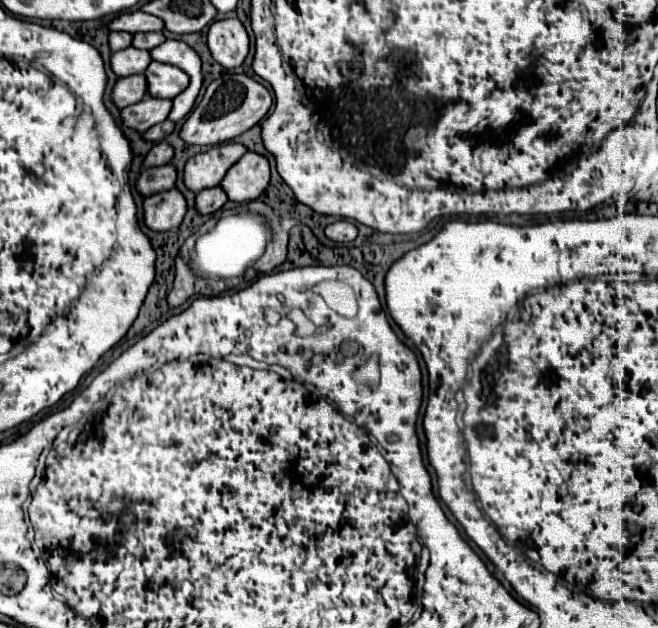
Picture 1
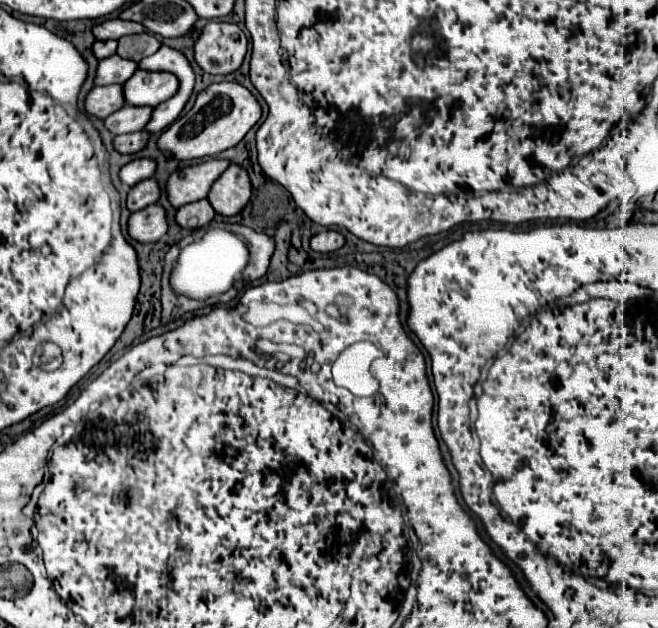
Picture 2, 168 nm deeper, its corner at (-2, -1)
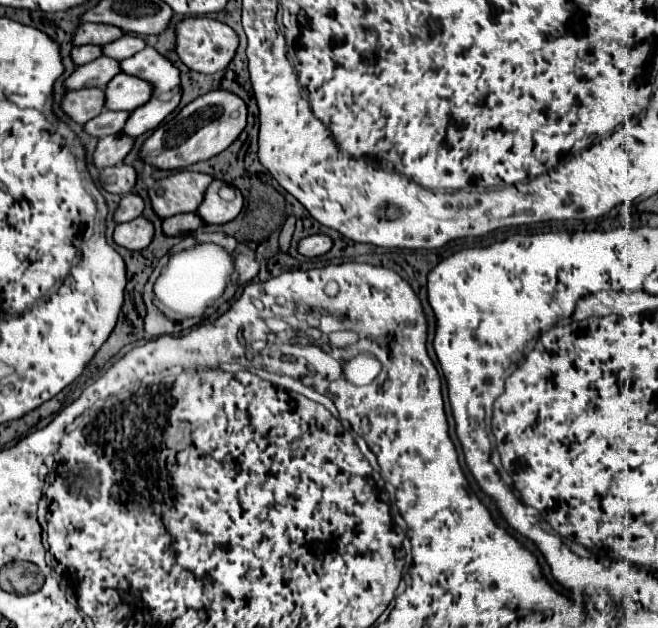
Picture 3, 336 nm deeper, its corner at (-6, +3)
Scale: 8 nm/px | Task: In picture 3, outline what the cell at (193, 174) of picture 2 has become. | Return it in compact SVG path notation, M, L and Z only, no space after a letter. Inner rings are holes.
M177 171L165 179L155 181L149 189L151 207L157 217L167 219L179 213L193 213L203 201L207 185L213 181L211 175Z

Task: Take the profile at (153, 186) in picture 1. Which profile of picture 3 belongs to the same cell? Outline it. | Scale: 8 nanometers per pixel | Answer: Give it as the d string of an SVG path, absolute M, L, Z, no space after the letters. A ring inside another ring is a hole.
M129 193L121 199L119 203L119 209L115 209L113 213L113 221L119 225L119 223L127 223L135 217L139 217L143 213L143 199L135 193Z

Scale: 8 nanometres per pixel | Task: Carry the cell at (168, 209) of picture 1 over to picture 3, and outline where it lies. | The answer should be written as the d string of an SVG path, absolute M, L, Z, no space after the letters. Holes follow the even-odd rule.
M137 217L129 223L117 225L113 231L113 241L129 251L145 249L151 243L151 239L153 239L153 225L145 217Z

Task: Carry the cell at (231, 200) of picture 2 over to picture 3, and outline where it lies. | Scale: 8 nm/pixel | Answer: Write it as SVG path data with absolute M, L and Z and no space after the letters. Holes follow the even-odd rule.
M213 181L209 187L207 187L207 193L205 193L205 199L201 201L201 205L195 209L195 213L201 217L201 221L205 225L223 225L231 219L235 219L243 207L243 197L241 193L235 195L235 199L231 201L225 201L221 199L219 195L219 189L221 189L221 181Z

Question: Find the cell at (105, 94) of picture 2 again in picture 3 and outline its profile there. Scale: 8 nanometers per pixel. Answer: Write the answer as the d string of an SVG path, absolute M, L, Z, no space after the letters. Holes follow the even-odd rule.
M79 89L65 93L61 101L61 111L73 121L73 123L87 123L95 115L103 111L103 89Z

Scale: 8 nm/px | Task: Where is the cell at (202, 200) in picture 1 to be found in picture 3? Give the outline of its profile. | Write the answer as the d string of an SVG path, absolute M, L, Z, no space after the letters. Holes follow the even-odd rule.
M183 213L183 215L173 215L163 221L163 233L173 237L173 235L187 235L193 233L197 227L201 227L201 219L195 213Z

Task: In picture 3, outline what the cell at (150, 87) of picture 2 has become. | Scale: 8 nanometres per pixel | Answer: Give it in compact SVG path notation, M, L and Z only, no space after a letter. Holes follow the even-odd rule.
M115 75L105 87L105 107L111 111L133 111L149 101L153 87L131 75Z

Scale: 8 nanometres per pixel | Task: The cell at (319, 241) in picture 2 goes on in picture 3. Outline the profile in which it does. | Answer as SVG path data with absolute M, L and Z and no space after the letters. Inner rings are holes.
M311 235L297 243L297 251L299 251L299 255L311 259L311 257L325 255L331 249L331 245L333 245L333 241L327 235Z

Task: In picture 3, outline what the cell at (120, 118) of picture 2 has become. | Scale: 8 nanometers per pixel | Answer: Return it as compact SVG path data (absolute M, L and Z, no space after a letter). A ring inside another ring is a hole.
M105 109L105 111L99 113L99 117L89 119L83 125L83 129L85 129L85 133L89 133L93 137L103 139L107 135L119 133L123 129L123 123L127 121L127 117L129 117L127 111L109 111L109 109Z

